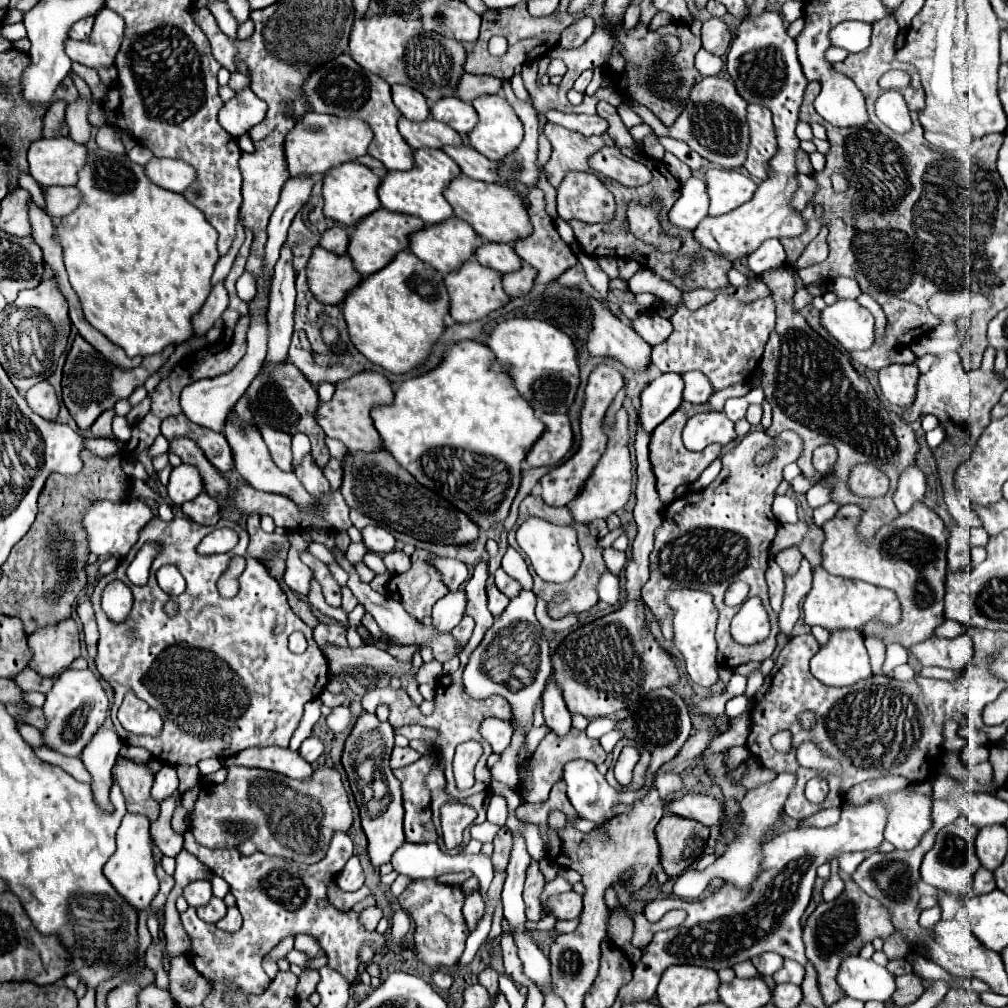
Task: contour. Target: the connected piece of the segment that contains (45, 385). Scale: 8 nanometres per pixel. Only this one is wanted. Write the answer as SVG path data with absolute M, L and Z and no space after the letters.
M40 381L36 383L34 387L30 387L26 393L24 393L30 409L34 413L38 413L40 417L44 417L46 421L54 421L58 417L58 399L56 399L56 393L54 393L54 387L48 383L48 381Z

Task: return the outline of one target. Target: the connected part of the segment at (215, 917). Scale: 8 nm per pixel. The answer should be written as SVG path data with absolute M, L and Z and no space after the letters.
M212 897L210 903L198 907L196 913L198 913L198 917L204 919L206 923L216 923L216 921L220 921L220 919L226 915L226 905L224 905L224 901L222 901L220 897Z

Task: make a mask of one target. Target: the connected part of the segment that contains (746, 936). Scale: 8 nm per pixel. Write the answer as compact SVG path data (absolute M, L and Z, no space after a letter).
M870 801L864 807L850 807L842 811L840 821L832 827L794 829L772 839L768 843L764 871L752 893L744 893L730 883L724 883L704 901L682 901L668 897L648 903L644 909L648 919L660 919L660 913L662 918L675 909L684 909L688 917L678 929L660 931L654 935L650 945L642 951L642 959L634 967L634 979L618 993L622 1003L652 999L664 969L670 965L700 965L718 971L762 955L764 951L776 951L778 955L794 959L806 967L808 959L804 955L800 919L812 897L816 869L848 851L878 849L882 843L884 823L886 815L880 801Z

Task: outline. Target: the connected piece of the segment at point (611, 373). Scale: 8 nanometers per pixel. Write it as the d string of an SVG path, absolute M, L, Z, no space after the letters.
M600 363L596 365L596 369L590 373L588 377L588 387L586 387L586 403L584 403L584 409L582 409L582 419L580 419L580 427L582 427L582 441L580 441L580 447L578 451L566 459L562 465L554 467L550 473L546 473L542 477L542 499L552 505L552 507L564 507L568 505L576 495L578 491L582 489L584 481L588 479L592 467L598 463L600 455L604 453L606 449L606 439L602 435L602 417L610 405L610 401L614 399L614 395L622 389L624 385L624 379L622 375L618 373L616 367L612 367L610 363Z

